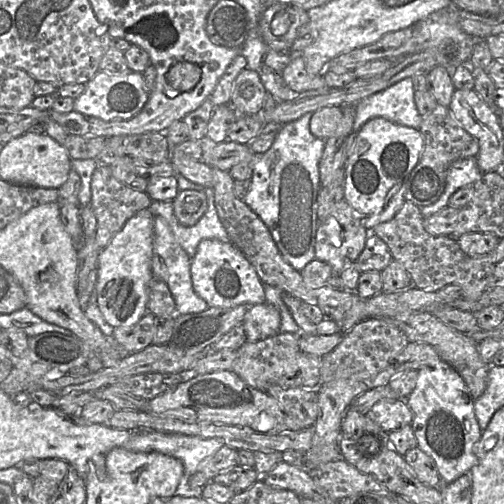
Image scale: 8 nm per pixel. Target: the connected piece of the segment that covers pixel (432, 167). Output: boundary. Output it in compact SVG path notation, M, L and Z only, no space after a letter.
M438 104L431 114L422 118L418 130L423 136L424 148L408 177L404 193L405 200L419 208L431 205L440 198L446 186L447 171L455 161L476 157L479 152L478 140L458 124L448 107Z

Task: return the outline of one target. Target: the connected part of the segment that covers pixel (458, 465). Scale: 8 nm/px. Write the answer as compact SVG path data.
M442 359L437 364L422 366L406 403L413 413L411 427L418 447L434 459L443 483L470 473L477 462L475 445L483 431L475 416L475 399L460 374Z

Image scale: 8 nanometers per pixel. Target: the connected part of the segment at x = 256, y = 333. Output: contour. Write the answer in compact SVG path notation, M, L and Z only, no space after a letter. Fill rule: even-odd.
M251 305L242 322L247 341L257 342L280 333L280 321L280 313L273 305Z

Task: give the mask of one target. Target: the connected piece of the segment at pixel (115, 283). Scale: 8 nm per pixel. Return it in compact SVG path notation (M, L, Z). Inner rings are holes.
M149 208L142 209L125 223L99 254L95 287L98 306L114 328L132 326L147 312L148 286L153 277L153 239L154 215Z

